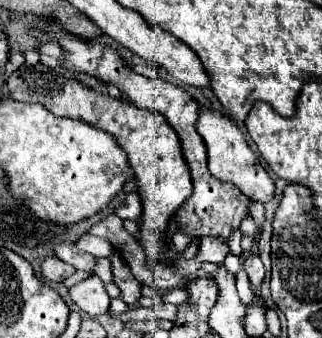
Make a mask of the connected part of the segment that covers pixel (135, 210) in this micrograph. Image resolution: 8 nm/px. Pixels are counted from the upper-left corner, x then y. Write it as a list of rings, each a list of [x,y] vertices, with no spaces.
[[[128,194],[124,204],[116,208],[116,216],[120,216],[122,220],[140,220],[142,216],[142,200],[140,194]]]

